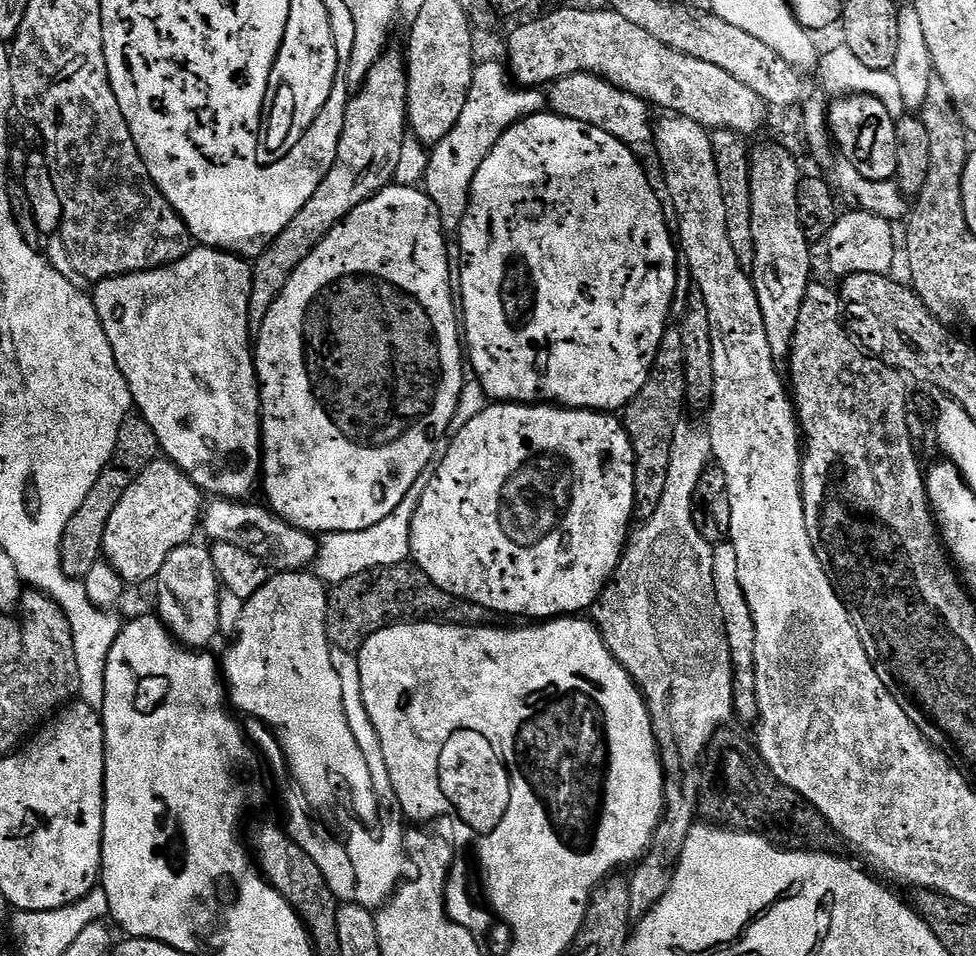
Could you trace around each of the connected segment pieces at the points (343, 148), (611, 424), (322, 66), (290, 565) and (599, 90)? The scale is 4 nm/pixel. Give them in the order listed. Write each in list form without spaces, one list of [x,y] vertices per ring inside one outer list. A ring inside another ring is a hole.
[[[391,50],[385,51],[374,62],[368,77],[348,101],[346,122],[342,130],[342,138],[338,142],[338,158],[334,158],[334,166],[330,170],[330,174],[326,174],[322,186],[318,186],[318,190],[314,192],[310,202],[306,202],[306,206],[302,206],[302,210],[290,222],[290,226],[286,226],[286,230],[282,230],[282,234],[278,234],[278,238],[271,241],[264,251],[255,257],[252,268],[252,293],[250,294],[250,303],[248,303],[248,318],[253,325],[259,326],[263,322],[270,306],[274,306],[274,302],[282,294],[292,272],[315,250],[318,242],[322,242],[322,238],[326,238],[330,229],[335,224],[341,224],[359,204],[366,202],[372,196],[377,196],[381,190],[389,187],[391,180],[388,179],[395,174],[396,167],[399,166],[400,159],[404,156],[407,111],[408,69],[405,57],[401,53],[399,56],[398,53],[391,52]]]
[[[492,402],[476,418],[455,433],[456,448],[448,452],[448,464],[440,468],[440,480],[422,493],[422,502],[417,506],[414,527],[410,530],[410,546],[414,563],[434,582],[458,598],[478,602],[486,610],[494,610],[501,617],[529,616],[532,622],[547,622],[553,618],[572,618],[593,607],[599,601],[609,580],[616,573],[630,536],[628,523],[633,523],[636,510],[634,478],[636,455],[624,428],[621,417],[606,412],[591,412],[588,408],[565,408],[547,402],[534,404],[510,404]]]
[[[299,3],[292,4],[290,18],[284,20],[284,32],[280,32],[280,44],[276,44],[276,56],[272,56],[272,68],[268,68],[268,80],[264,80],[264,116],[268,116],[268,120],[260,124],[260,128],[268,128],[268,132],[264,132],[264,136],[268,136],[264,144],[288,140],[297,144],[329,100],[342,58],[334,56],[328,21],[319,7],[300,10]]]
[[[212,498],[204,505],[202,513],[202,532],[209,536],[212,542],[230,542],[230,546],[239,546],[246,550],[246,554],[254,554],[273,573],[278,572],[303,572],[311,569],[319,554],[320,545],[317,537],[310,532],[304,532],[301,528],[295,528],[293,524],[287,524],[271,508],[260,504],[248,504],[252,502],[237,502],[227,498]]]
[[[579,72],[556,80],[547,89],[546,97],[552,115],[598,126],[598,130],[606,130],[606,134],[623,143],[627,140],[644,140],[654,130],[653,109],[648,101],[611,84],[609,80],[603,80],[593,72]]]

